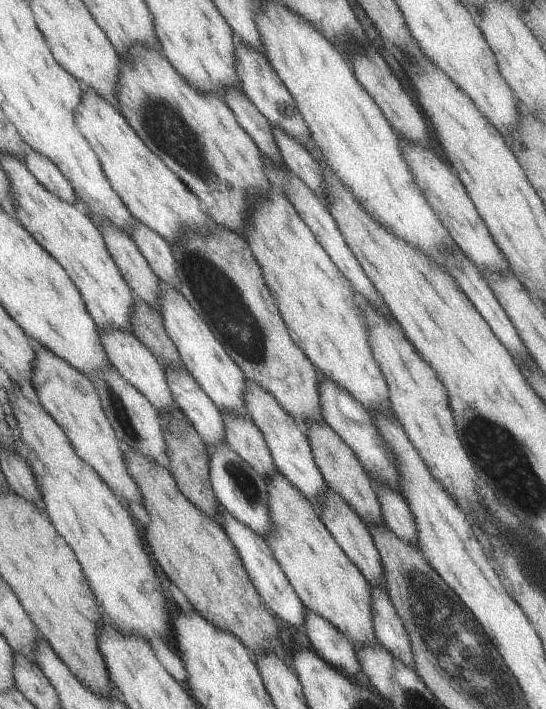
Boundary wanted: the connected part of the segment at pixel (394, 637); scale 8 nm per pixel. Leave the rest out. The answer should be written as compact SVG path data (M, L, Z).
M370 586L369 593L375 640L388 649L400 662L414 669L410 637L387 590Z

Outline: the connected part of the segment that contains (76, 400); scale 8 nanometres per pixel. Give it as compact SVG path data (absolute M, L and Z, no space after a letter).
M35 346L35 359L33 360L33 371L31 374L31 384L36 392L36 396L38 397L39 404L41 407L62 427L62 430L65 432L67 439L70 441L72 448L76 451L76 454L84 460L86 464L89 464L90 467L94 469L94 472L98 473L98 476L108 485L110 488L114 488L114 490L118 490L118 496L122 498L122 503L127 502L136 502L136 504L141 504L141 494L139 493L138 487L134 482L134 479L130 476L130 473L127 471L127 466L125 465L125 456L124 450L121 446L119 440L116 438L114 429L110 424L110 421L107 419L105 415L104 409L101 405L101 400L99 399L98 393L94 388L93 382L88 378L83 372L80 372L77 368L74 368L72 365L69 365L65 360L62 360L59 356L56 356L53 352L50 352L47 348L42 348L40 346Z

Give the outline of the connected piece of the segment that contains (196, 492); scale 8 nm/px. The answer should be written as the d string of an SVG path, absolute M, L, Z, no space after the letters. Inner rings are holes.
M174 407L169 413L159 412L159 419L169 458L169 471L180 492L195 504L202 512L217 520L220 504L209 483L209 452L201 436L196 432L186 415L179 407Z

